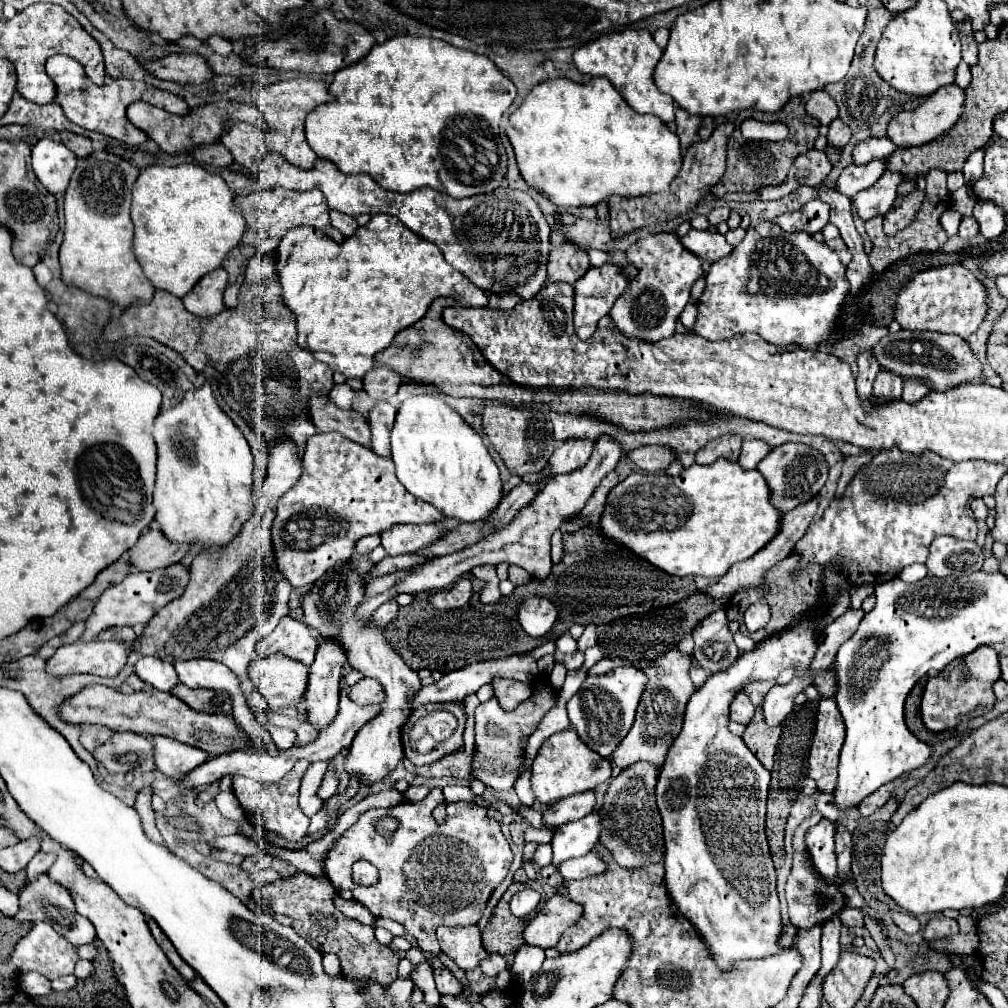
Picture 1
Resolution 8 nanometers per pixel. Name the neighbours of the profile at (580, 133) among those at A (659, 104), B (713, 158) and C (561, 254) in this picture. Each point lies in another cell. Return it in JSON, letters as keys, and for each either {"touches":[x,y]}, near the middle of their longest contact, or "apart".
{"A":{"touches":[628,103]},"B":{"touches":[626,196]},"C":"apart"}

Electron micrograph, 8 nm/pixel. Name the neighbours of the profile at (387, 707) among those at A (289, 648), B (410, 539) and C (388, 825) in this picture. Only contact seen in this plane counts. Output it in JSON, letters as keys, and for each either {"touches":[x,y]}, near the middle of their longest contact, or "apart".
{"A":{"touches":[311,628]},"B":"apart","C":"apart"}

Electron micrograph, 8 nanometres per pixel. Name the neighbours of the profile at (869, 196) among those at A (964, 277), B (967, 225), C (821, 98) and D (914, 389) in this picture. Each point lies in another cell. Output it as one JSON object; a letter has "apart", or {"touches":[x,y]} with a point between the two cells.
{"A":"apart","B":"apart","C":"apart","D":"apart"}

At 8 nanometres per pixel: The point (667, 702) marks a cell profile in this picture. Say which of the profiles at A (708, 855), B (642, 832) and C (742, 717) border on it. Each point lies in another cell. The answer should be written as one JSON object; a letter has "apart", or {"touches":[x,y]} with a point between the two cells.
{"A":{"touches":[681,727]},"B":{"touches":[641,760]},"C":"apart"}

